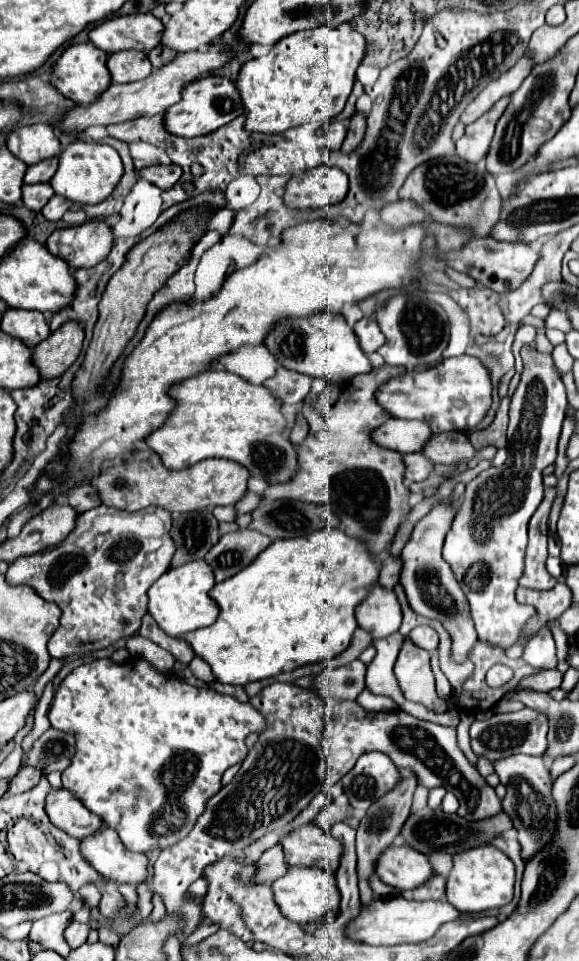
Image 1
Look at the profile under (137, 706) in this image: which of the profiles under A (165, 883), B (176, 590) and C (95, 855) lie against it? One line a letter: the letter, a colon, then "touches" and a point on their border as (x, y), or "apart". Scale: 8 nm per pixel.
A: touches (190, 831)
B: apart
C: touches (123, 844)

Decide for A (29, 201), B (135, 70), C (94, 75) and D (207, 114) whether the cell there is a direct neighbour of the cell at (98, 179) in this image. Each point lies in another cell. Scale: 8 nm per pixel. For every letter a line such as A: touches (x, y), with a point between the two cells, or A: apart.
A: touches (52, 187)
B: apart
C: apart
D: apart

